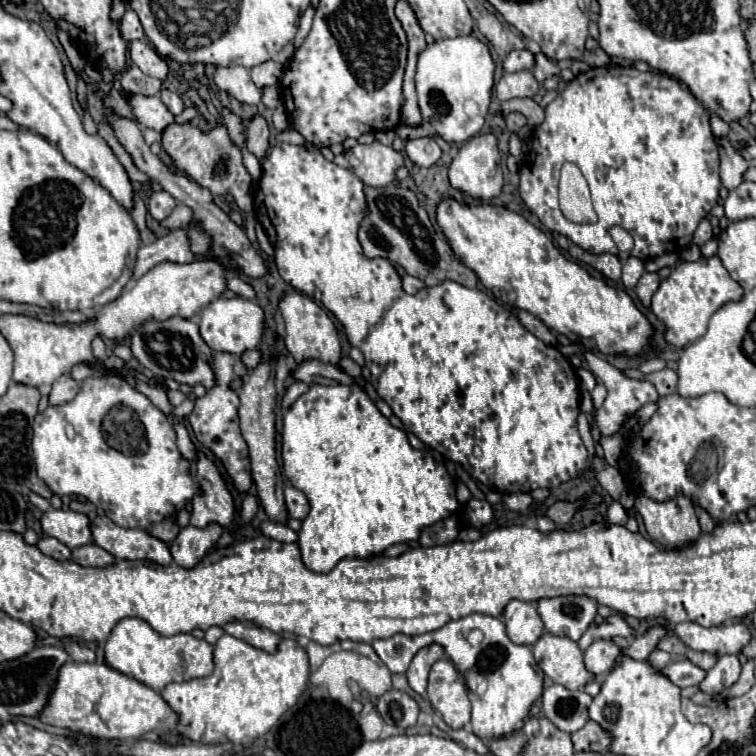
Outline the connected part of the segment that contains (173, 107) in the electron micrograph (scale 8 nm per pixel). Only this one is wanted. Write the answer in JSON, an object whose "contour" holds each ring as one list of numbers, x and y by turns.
{"contour":[[161,90,161,100,163,100,163,104,169,108,169,112,171,112,173,116,181,114,183,108,185,108,181,96,175,94,175,92,171,92,171,90]]}

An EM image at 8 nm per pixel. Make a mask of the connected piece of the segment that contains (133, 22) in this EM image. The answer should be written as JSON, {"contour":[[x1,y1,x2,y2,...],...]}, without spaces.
{"contour":[[127,8,127,12,123,14,121,18,121,32,123,32,123,38,127,42,133,42,133,40,141,40,145,38,145,32,143,32,143,26,139,22,139,16,135,10]]}

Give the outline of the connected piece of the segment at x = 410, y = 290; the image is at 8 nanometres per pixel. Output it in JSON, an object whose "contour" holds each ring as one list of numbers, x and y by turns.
{"contour":[[405,274,403,276,403,290,407,292,407,294,415,294,417,290,421,290,425,284,419,280,419,278,415,278,415,276,409,276,409,274]]}

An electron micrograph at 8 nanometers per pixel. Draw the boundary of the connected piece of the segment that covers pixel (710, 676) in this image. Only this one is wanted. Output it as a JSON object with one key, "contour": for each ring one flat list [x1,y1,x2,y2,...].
{"contour":[[721,656,717,664,707,672,705,680,699,684,705,694,721,694,725,688,731,688,741,674,741,664,737,656]]}

